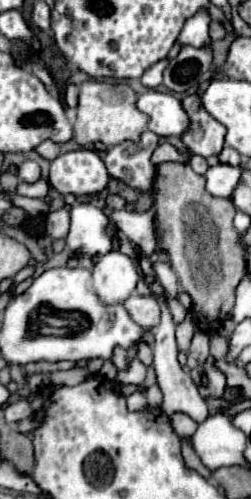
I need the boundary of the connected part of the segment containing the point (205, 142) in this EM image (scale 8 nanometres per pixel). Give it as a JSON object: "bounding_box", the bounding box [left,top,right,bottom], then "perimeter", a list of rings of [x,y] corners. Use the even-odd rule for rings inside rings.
{"bounding_box":[182,94,226,158],"perimeter":[[[198,94],[186,96],[182,100],[182,108],[190,120],[188,130],[182,134],[182,142],[188,146],[188,150],[204,158],[218,154],[224,146],[226,126],[222,126],[216,118],[210,118],[210,114],[202,110],[202,100]]]}

